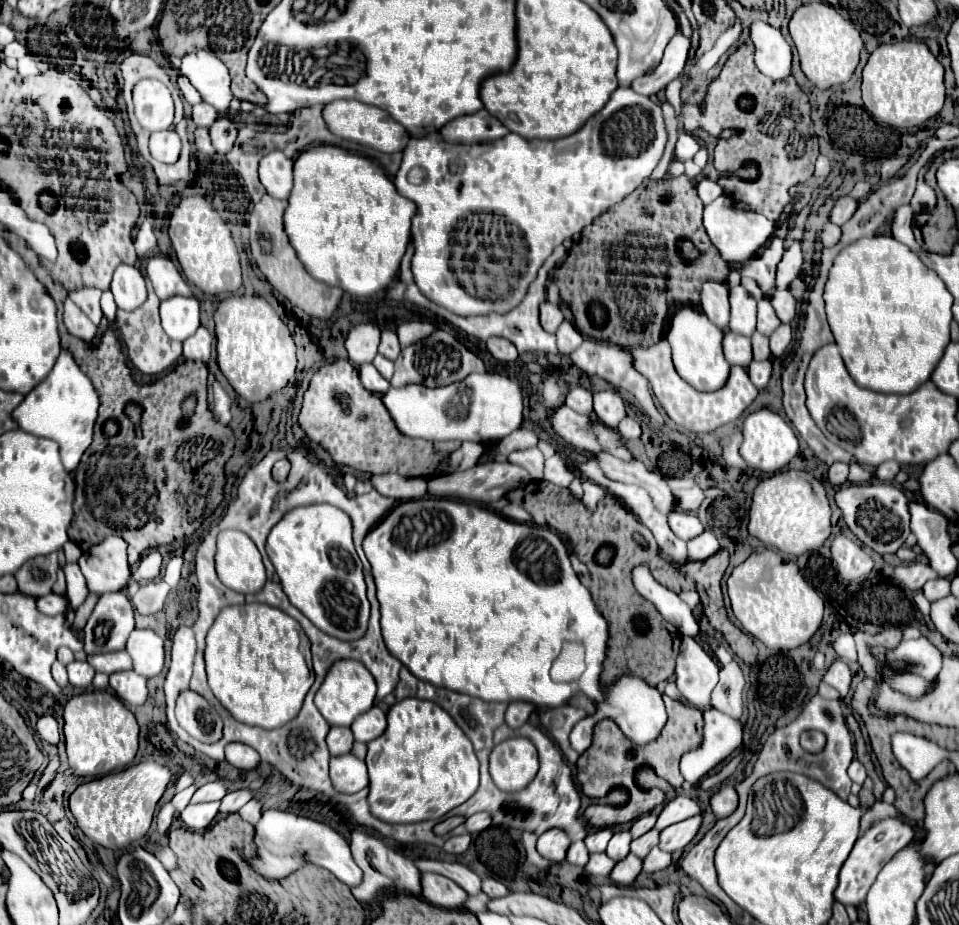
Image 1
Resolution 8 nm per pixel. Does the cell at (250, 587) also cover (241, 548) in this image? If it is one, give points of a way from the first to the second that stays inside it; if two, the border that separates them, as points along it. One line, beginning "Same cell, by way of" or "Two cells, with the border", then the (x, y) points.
Same cell, by way of (245, 568)

